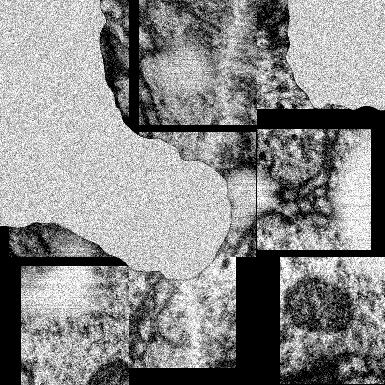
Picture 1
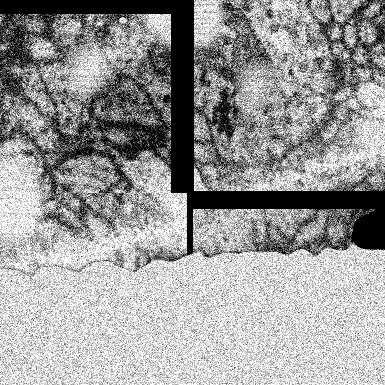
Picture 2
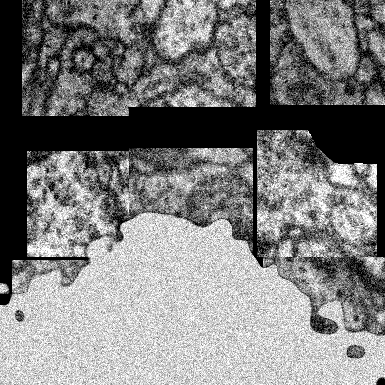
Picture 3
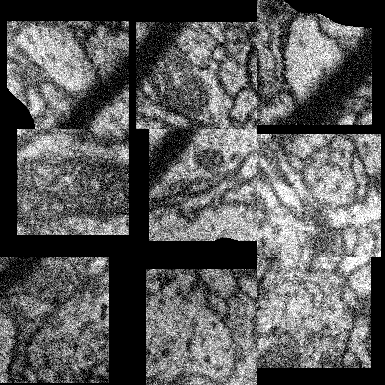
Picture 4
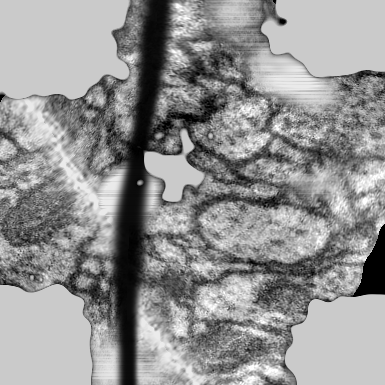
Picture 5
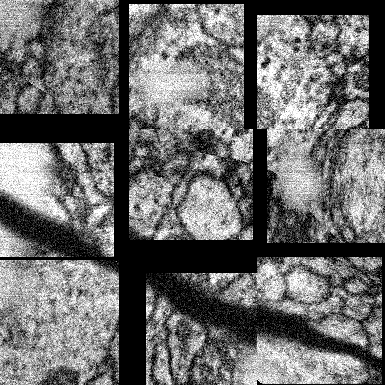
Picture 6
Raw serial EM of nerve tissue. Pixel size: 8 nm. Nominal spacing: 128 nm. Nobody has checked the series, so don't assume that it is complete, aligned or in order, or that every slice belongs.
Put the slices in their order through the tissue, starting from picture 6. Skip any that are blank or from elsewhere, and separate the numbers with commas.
6, 2, 3, 1, 5, 4

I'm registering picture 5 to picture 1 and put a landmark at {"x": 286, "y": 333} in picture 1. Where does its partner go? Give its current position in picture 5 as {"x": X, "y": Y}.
{"x": 28, "y": 196}

